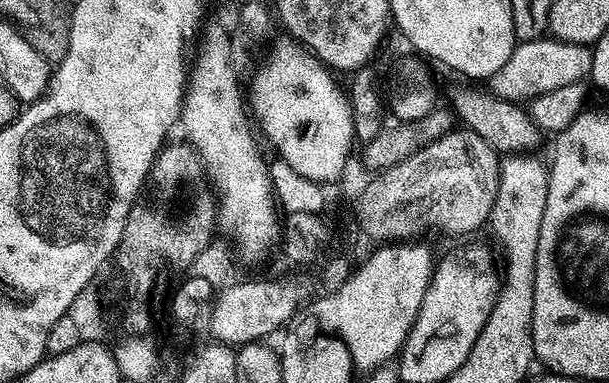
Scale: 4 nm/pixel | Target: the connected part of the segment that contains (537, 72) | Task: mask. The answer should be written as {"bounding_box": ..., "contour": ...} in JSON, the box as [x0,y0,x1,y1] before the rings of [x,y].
{"bounding_box":[491,36,593,104],"contour":[[[542,36],[530,42],[518,42],[514,46],[507,64],[493,74],[491,93],[503,101],[528,104],[547,92],[555,92],[555,88],[567,88],[567,84],[585,82],[592,73],[593,51],[590,47]]]}

